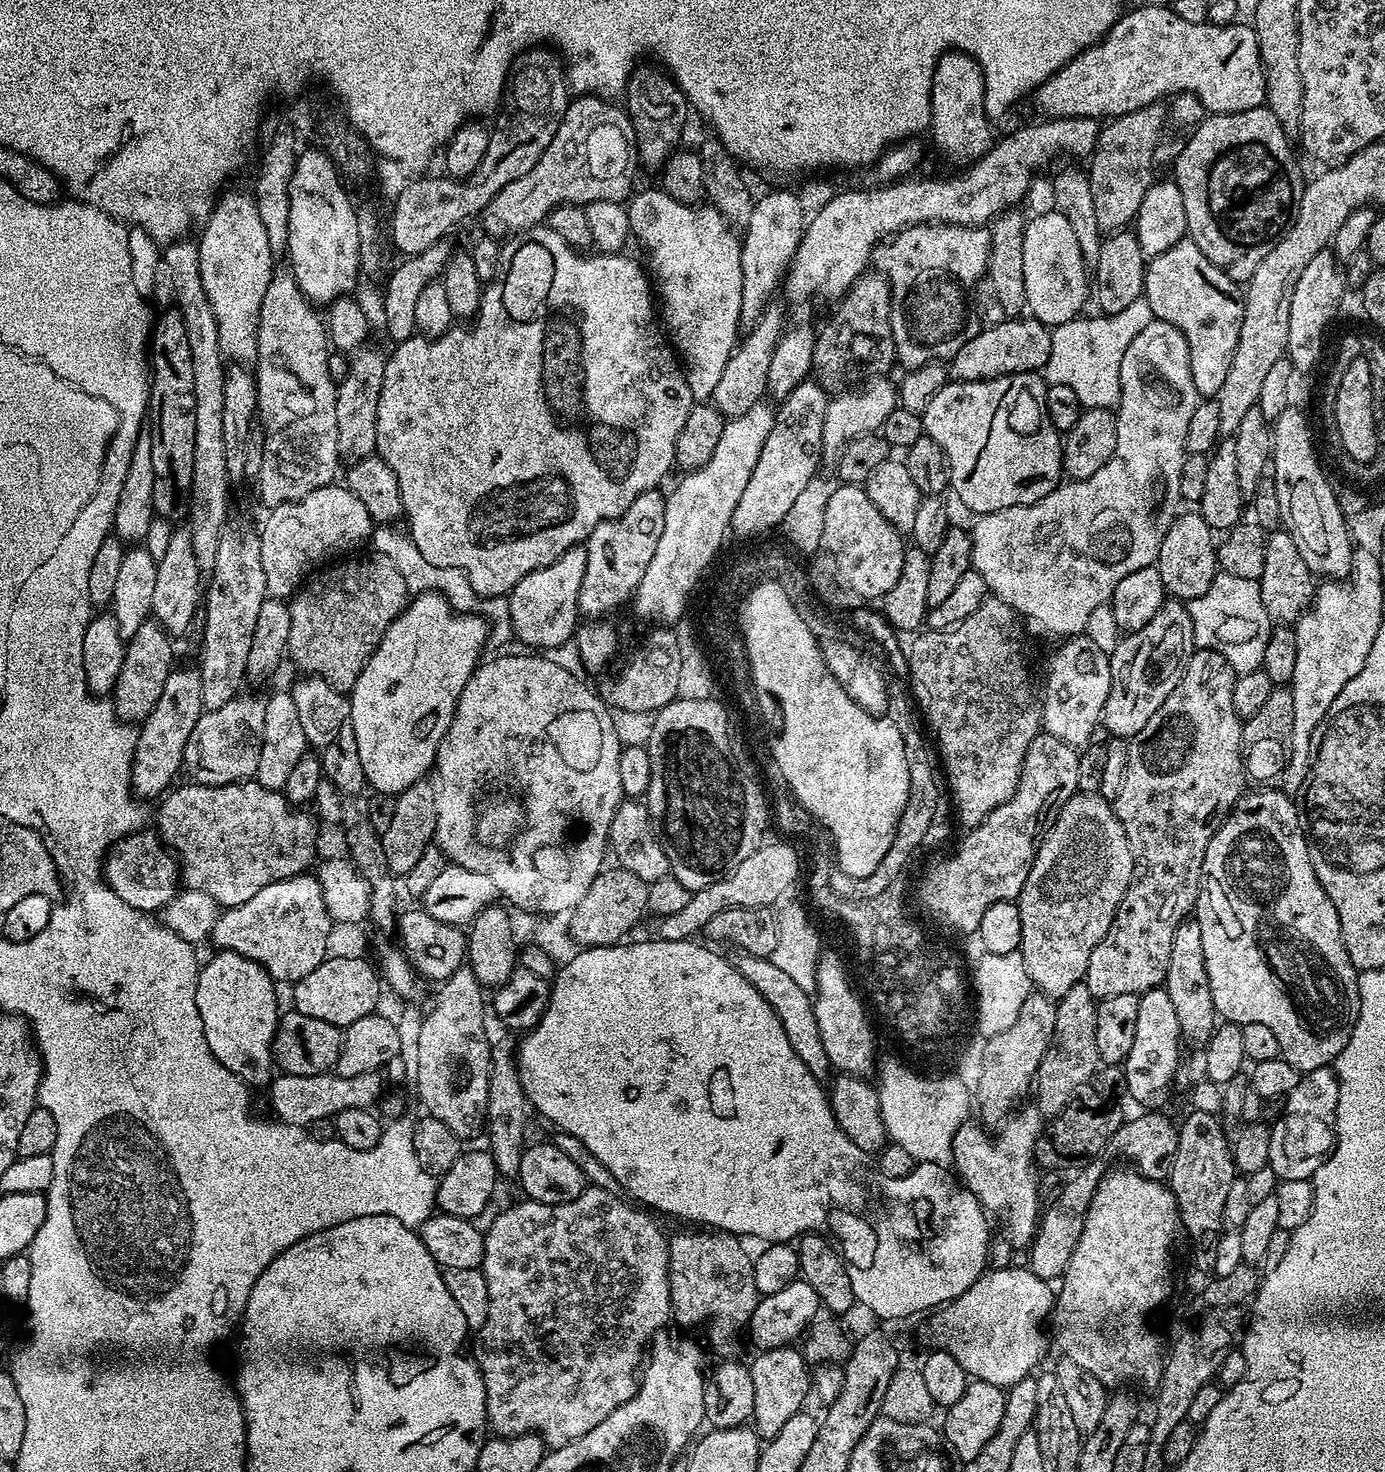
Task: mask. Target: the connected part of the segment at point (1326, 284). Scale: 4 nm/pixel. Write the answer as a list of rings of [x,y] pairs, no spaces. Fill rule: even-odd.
[[[1332,250],[1314,254],[1306,270],[1298,277],[1298,286],[1290,298],[1290,334],[1288,335],[1287,360],[1297,373],[1308,372],[1320,360],[1324,352],[1324,331],[1336,316],[1344,300],[1344,272],[1341,261]]]

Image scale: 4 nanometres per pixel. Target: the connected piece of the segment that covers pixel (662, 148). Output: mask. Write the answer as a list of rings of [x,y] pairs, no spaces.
[[[641,63],[625,81],[624,106],[634,126],[640,165],[643,169],[663,169],[669,156],[679,147],[690,105],[676,81],[657,65]]]

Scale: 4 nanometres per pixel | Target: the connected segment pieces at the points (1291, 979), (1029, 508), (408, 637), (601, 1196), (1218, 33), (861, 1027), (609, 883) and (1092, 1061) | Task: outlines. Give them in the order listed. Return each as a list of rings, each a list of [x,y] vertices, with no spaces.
[[[1279,789],[1254,793],[1248,790],[1240,797],[1240,801],[1219,824],[1206,846],[1206,858],[1202,858],[1200,893],[1196,899],[1194,919],[1198,922],[1198,926],[1202,926],[1202,958],[1206,958],[1206,978],[1210,978],[1210,998],[1214,998],[1217,1013],[1230,1024],[1258,1022],[1261,1026],[1267,1026],[1278,1037],[1280,1059],[1290,1062],[1290,1066],[1294,1066],[1297,1072],[1303,1074],[1310,1070],[1329,1067],[1338,1058],[1338,1054],[1342,1054],[1358,1022],[1360,995],[1356,981],[1358,970],[1350,962],[1350,954],[1346,954],[1346,946],[1342,942],[1342,926],[1338,922],[1338,910],[1334,908],[1334,902],[1322,888],[1322,882],[1318,882],[1312,865],[1312,849],[1306,837],[1305,827],[1302,825],[1302,816],[1297,803],[1295,806],[1292,800],[1291,795]]]
[[[1152,319],[1146,326],[1146,330],[1142,330],[1142,334],[1138,334],[1138,338],[1134,338],[1134,342],[1130,342],[1130,346],[1126,346],[1126,354],[1122,356],[1120,402],[1114,412],[1118,442],[1114,446],[1114,454],[1110,458],[1110,462],[1106,462],[1106,466],[1102,466],[1102,470],[1090,474],[1090,478],[1069,479],[1067,482],[1062,482],[1050,494],[1046,494],[1046,498],[1038,498],[1038,502],[1033,504],[1010,506],[1006,510],[977,515],[975,517],[976,525],[970,528],[972,537],[971,571],[982,574],[982,578],[986,578],[989,593],[997,596],[1002,602],[1006,602],[1015,612],[1019,612],[1021,617],[1028,619],[1029,616],[1034,623],[1041,624],[1046,631],[1057,632],[1060,638],[1081,635],[1086,626],[1086,618],[1090,618],[1090,614],[1094,610],[1098,610],[1098,606],[1111,601],[1114,586],[1118,586],[1118,582],[1122,582],[1122,578],[1126,578],[1126,574],[1134,574],[1134,570],[1151,568],[1155,565],[1158,550],[1162,550],[1162,538],[1166,538],[1166,530],[1170,530],[1182,504],[1180,483],[1182,482],[1182,462],[1186,455],[1186,434],[1190,418],[1193,417],[1197,405],[1198,397],[1194,378],[1190,378],[1190,346],[1186,342],[1182,330],[1178,330],[1178,326],[1174,326],[1170,322]]]
[[[438,592],[413,595],[404,612],[390,622],[382,642],[366,662],[362,674],[358,674],[350,693],[354,738],[358,742],[358,758],[362,758],[369,789],[399,794],[433,771],[436,751],[450,726],[458,698],[472,671],[481,663],[480,651],[487,644],[487,620],[479,614],[457,612]]]
[[[585,1187],[578,1198],[561,1204],[543,1204],[527,1198],[521,1201],[521,1204],[512,1204],[505,1212],[498,1213],[493,1218],[492,1225],[484,1232],[484,1257],[480,1268],[486,1278],[486,1291],[490,1294],[490,1311],[486,1313],[486,1322],[478,1330],[478,1371],[486,1390],[488,1423],[496,1436],[521,1436],[527,1432],[535,1432],[543,1438],[549,1449],[561,1448],[564,1444],[574,1442],[574,1438],[582,1438],[582,1434],[590,1434],[590,1430],[594,1430],[598,1422],[610,1418],[610,1414],[614,1414],[618,1406],[622,1406],[636,1393],[638,1369],[645,1359],[646,1349],[672,1320],[668,1277],[669,1237],[664,1236],[663,1230],[647,1216],[649,1213],[643,1207],[629,1202],[623,1195],[615,1196],[601,1188]]]
[[[1171,6],[1133,8],[1133,12],[1121,14],[1101,40],[1082,49],[1069,64],[1062,65],[1046,83],[1035,89],[1036,108],[1041,112],[1041,117],[1062,120],[1071,116],[1115,118],[1142,106],[1155,104],[1164,98],[1160,96],[1168,96],[1171,92],[1171,96],[1181,92],[1196,96],[1197,102],[1208,114],[1254,110],[1267,101],[1268,83],[1260,61],[1255,27],[1248,25],[1247,28],[1241,22],[1186,22],[1186,18],[1182,18]]]
[[[821,951],[816,964],[813,1012],[817,1018],[818,1030],[821,1032],[822,1045],[825,1046],[833,1069],[852,1076],[868,1078],[871,1077],[871,1072],[873,1075],[874,1061],[877,1059],[876,1036],[872,1033],[872,1024],[868,1021],[867,1014],[864,1013],[865,1001],[861,1000],[856,997],[856,992],[848,981],[843,958],[836,952]]]
[[[608,866],[601,870],[594,882],[590,882],[590,890],[586,890],[582,902],[572,909],[570,934],[574,942],[581,949],[621,943],[627,937],[624,935],[648,912],[648,886],[646,881],[625,868]]]
[[[1083,982],[1070,986],[1070,990],[1055,1001],[1054,1038],[1038,1066],[1034,1081],[1034,1104],[1039,1108],[1041,1117],[1059,1116],[1072,1097],[1091,1080],[1096,1069],[1101,1067],[1098,1042],[1094,1042],[1097,1003],[1096,997],[1090,994]]]

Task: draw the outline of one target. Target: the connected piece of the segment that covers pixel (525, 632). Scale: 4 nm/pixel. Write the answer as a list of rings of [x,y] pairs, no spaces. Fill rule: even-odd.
[[[584,546],[566,550],[553,564],[526,574],[526,578],[515,584],[507,598],[510,622],[517,641],[529,644],[532,650],[553,650],[573,639],[580,616],[578,590],[582,590],[582,574],[586,574],[587,553]]]

